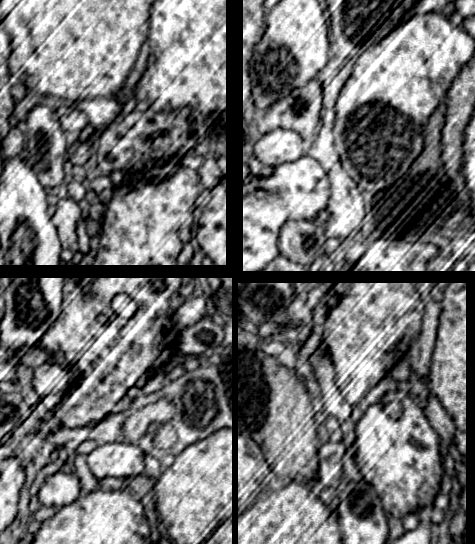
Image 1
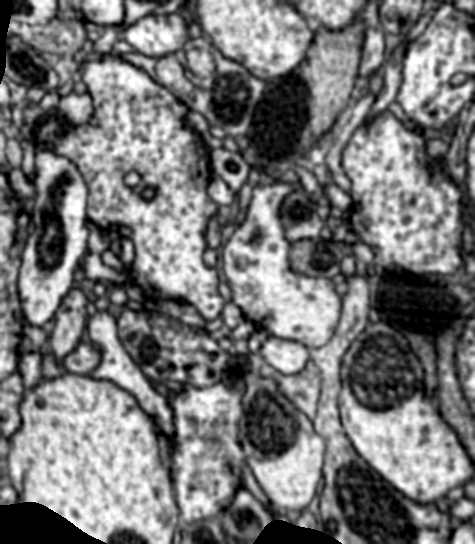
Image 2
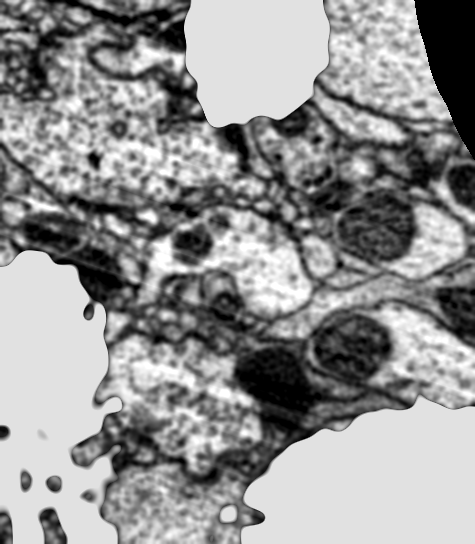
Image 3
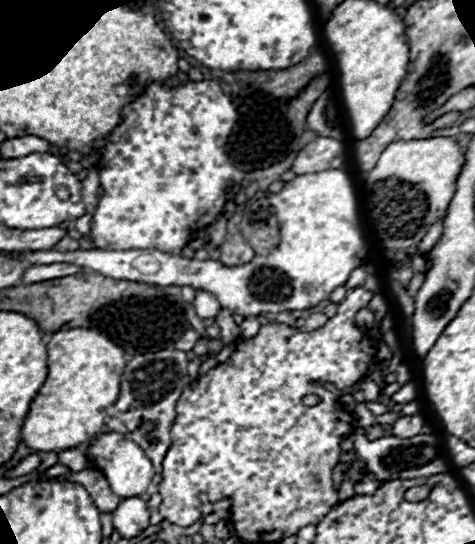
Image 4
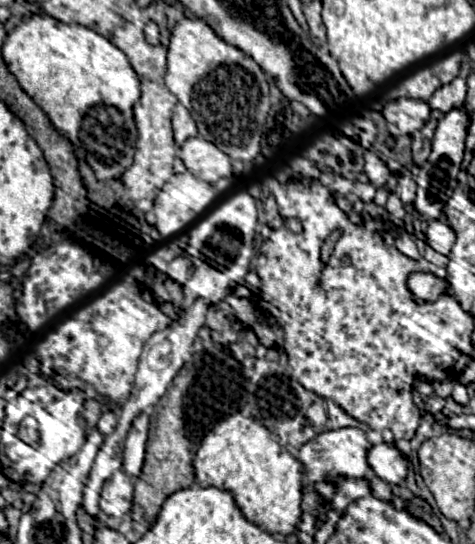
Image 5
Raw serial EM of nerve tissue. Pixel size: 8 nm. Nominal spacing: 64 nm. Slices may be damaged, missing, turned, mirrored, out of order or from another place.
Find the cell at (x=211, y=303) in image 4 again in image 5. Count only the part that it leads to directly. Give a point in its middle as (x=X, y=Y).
(x=220, y=316)

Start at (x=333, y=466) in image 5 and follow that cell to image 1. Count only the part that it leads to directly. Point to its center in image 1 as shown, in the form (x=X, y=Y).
(x=124, y=461)

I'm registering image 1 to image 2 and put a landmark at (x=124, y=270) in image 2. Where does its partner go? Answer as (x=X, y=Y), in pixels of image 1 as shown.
(x=97, y=212)

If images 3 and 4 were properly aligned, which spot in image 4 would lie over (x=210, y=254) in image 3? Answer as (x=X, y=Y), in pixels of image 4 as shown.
(x=279, y=268)

